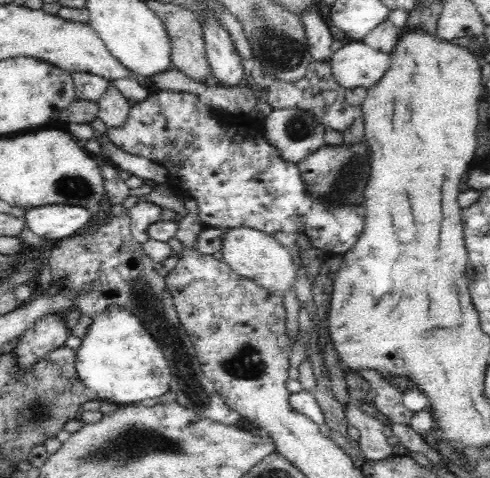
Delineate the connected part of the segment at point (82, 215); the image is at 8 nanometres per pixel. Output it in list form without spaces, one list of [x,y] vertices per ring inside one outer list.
[[[68,204],[32,207],[25,210],[25,224],[36,236],[53,241],[82,231],[92,212]]]

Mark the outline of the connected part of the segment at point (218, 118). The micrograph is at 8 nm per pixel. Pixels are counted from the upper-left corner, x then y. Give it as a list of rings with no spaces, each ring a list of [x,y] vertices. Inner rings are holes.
[[[162,90],[158,94],[152,94],[137,102],[134,106],[130,107],[130,114],[126,118],[126,122],[120,126],[120,128],[107,128],[107,136],[118,148],[122,149],[125,153],[132,156],[138,156],[140,158],[146,158],[152,160],[154,163],[164,166],[164,169],[168,172],[168,183],[179,194],[186,197],[194,198],[196,205],[198,205],[198,211],[200,211],[200,220],[204,221],[208,227],[221,227],[221,228],[236,228],[236,226],[252,227],[254,230],[262,230],[268,234],[279,233],[280,231],[290,235],[297,235],[302,232],[308,236],[311,245],[314,248],[320,248],[326,255],[343,255],[348,252],[356,244],[358,237],[364,230],[364,216],[365,206],[362,204],[343,204],[342,202],[324,202],[323,198],[314,198],[311,194],[307,193],[305,184],[302,177],[300,177],[300,171],[298,171],[297,164],[292,162],[286,162],[280,157],[280,152],[277,151],[275,146],[272,146],[271,142],[265,137],[265,133],[262,128],[262,120],[251,117],[248,115],[230,115],[221,110],[208,109],[204,102],[199,100],[196,94],[173,92],[168,90]]]

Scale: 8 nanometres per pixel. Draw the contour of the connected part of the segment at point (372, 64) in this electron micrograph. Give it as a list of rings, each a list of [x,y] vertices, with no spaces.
[[[345,40],[343,48],[332,54],[330,65],[332,66],[332,75],[336,83],[344,89],[366,88],[375,86],[384,74],[389,70],[391,54],[382,53],[373,50],[363,41]]]

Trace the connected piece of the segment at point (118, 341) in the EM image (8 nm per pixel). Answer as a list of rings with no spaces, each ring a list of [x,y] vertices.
[[[108,306],[102,314],[92,318],[92,323],[81,340],[81,345],[75,350],[77,352],[75,367],[81,381],[100,400],[110,400],[116,404],[132,405],[132,402],[140,404],[146,398],[157,399],[171,389],[171,369],[164,351],[132,311],[120,306]]]

